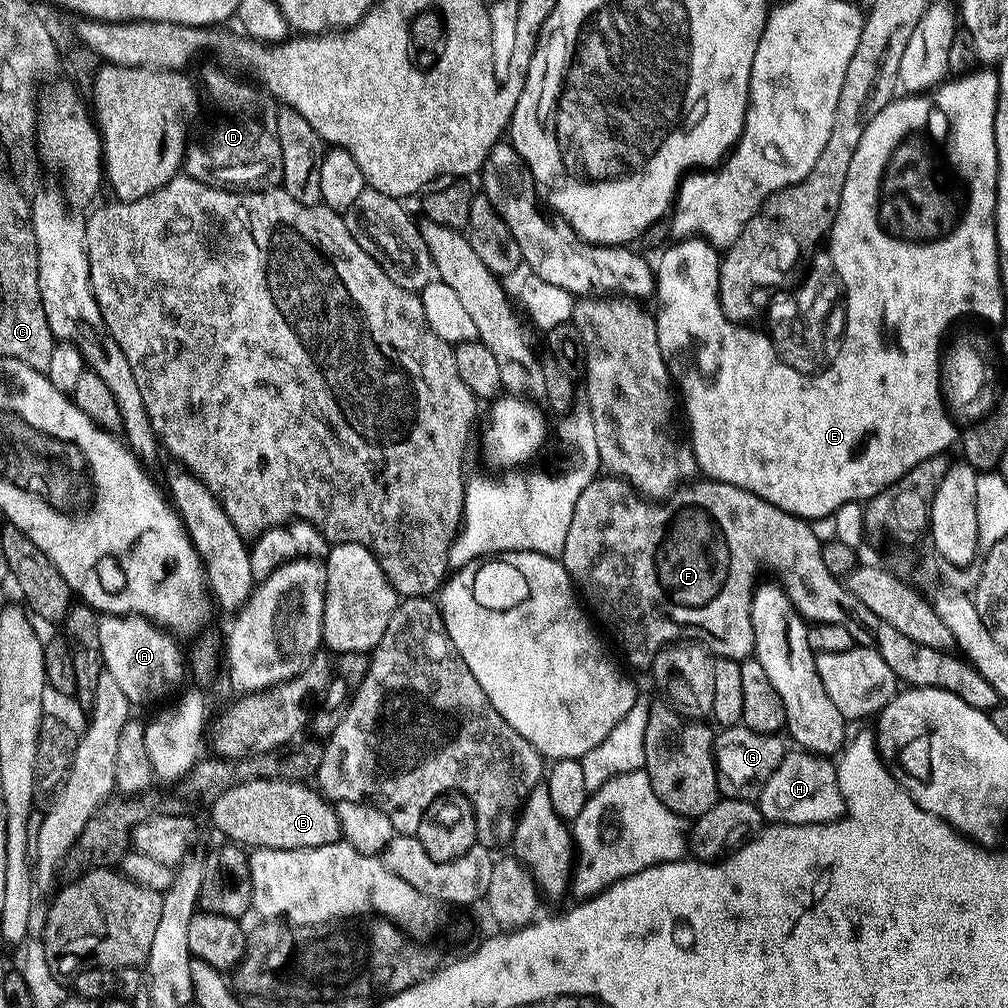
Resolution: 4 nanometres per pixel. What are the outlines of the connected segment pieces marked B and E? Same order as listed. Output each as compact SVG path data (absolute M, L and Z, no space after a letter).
M255 780L226 790L210 805L212 824L234 845L249 849L317 848L341 839L335 807L315 787L294 780Z
M973 70L966 76L949 79L947 82L936 85L931 92L923 94L904 94L899 98L893 98L885 106L885 108L874 118L870 119L866 130L862 130L862 139L858 142L858 150L854 150L854 158L851 159L850 170L846 175L846 186L842 186L842 202L840 203L840 212L836 216L836 220L832 223L830 233L830 241L828 252L832 255L832 268L840 275L840 280L844 283L844 293L842 299L844 303L850 306L849 311L849 336L848 345L845 347L842 354L842 366L835 369L834 374L829 377L802 377L796 373L788 372L787 368L781 366L773 353L773 348L770 346L772 339L766 334L755 332L752 328L744 328L743 323L731 320L722 310L720 305L720 261L721 253L709 244L707 240L699 238L682 238L677 242L672 242L668 249L660 256L660 261L655 261L654 271L656 274L656 290L654 293L654 301L656 300L656 308L654 307L654 319L656 329L658 330L658 346L662 350L662 358L666 362L669 372L672 373L672 378L675 387L678 389L679 399L682 401L682 412L688 415L688 424L686 420L686 432L692 441L692 453L696 459L696 467L709 480L721 480L727 484L738 486L742 490L754 493L758 498L762 498L766 502L770 502L774 506L778 506L778 510L786 510L790 514L799 516L800 519L809 522L823 521L827 517L835 514L840 506L845 506L846 503L867 502L876 496L882 490L886 490L886 486L890 486L894 482L898 482L898 478L902 478L902 474L906 474L910 470L914 470L914 466L918 466L918 462L926 462L926 458L938 456L947 453L948 447L955 445L958 440L958 428L952 417L949 415L949 409L945 405L945 399L941 391L940 369L942 359L942 345L940 346L940 335L955 322L959 316L964 316L967 312L973 312L976 316L985 316L988 320L996 320L1004 312L1004 296L1006 289L1000 281L1000 255L998 254L998 246L996 245L996 187L998 186L998 150L994 142L994 114L996 113L996 103L998 102L998 75L992 70Z

